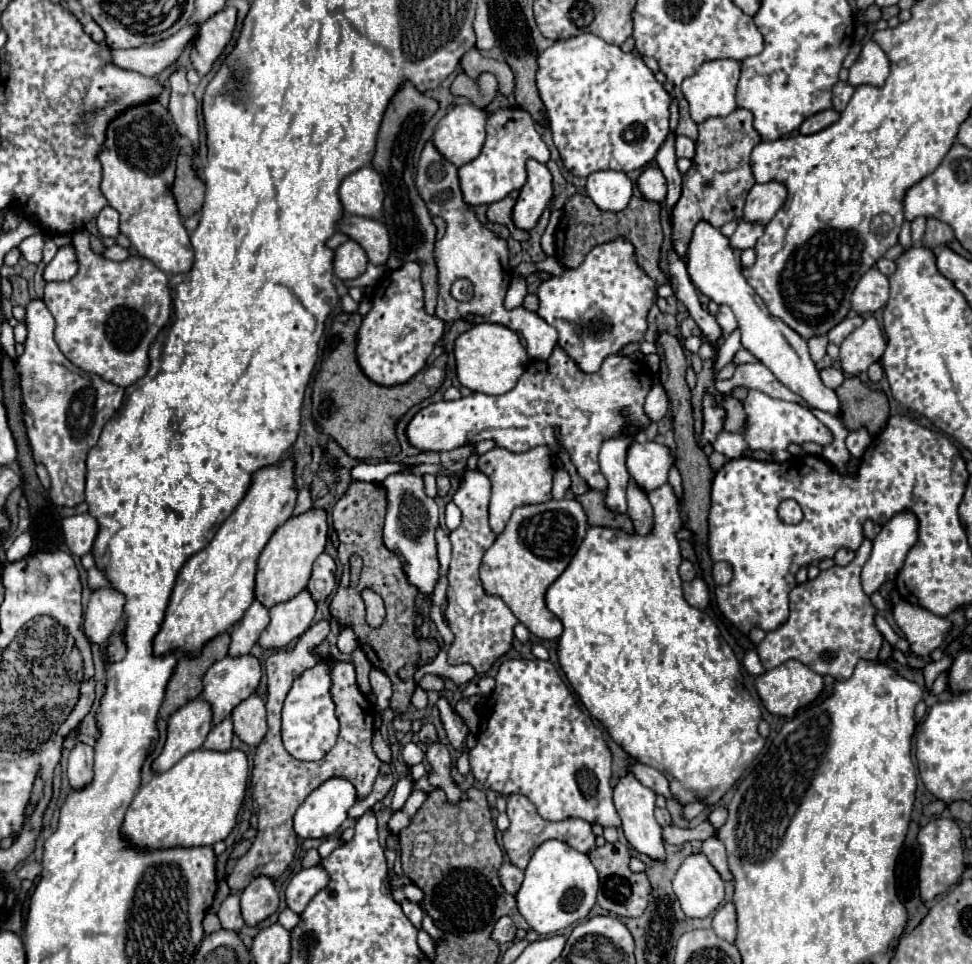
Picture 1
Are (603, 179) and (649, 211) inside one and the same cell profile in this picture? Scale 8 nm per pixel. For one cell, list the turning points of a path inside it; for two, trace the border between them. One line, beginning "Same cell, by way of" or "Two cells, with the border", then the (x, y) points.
Two cells, with the border (583, 191), (600, 210), (608, 212), (621, 212), (624, 210), (634, 194)

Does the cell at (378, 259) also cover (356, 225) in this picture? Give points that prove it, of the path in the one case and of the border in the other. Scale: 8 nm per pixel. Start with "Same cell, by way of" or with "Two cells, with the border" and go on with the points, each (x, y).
Same cell, by way of (371, 239)

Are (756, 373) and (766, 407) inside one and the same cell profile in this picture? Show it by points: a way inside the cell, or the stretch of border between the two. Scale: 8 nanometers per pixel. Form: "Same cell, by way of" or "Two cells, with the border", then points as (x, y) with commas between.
Two cells, with the border (749, 390), (759, 390), (772, 398), (800, 404), (800, 406), (812, 411)

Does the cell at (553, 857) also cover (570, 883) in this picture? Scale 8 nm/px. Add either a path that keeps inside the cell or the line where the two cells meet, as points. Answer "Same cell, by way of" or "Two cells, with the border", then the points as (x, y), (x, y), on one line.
Same cell, by way of (560, 870)

